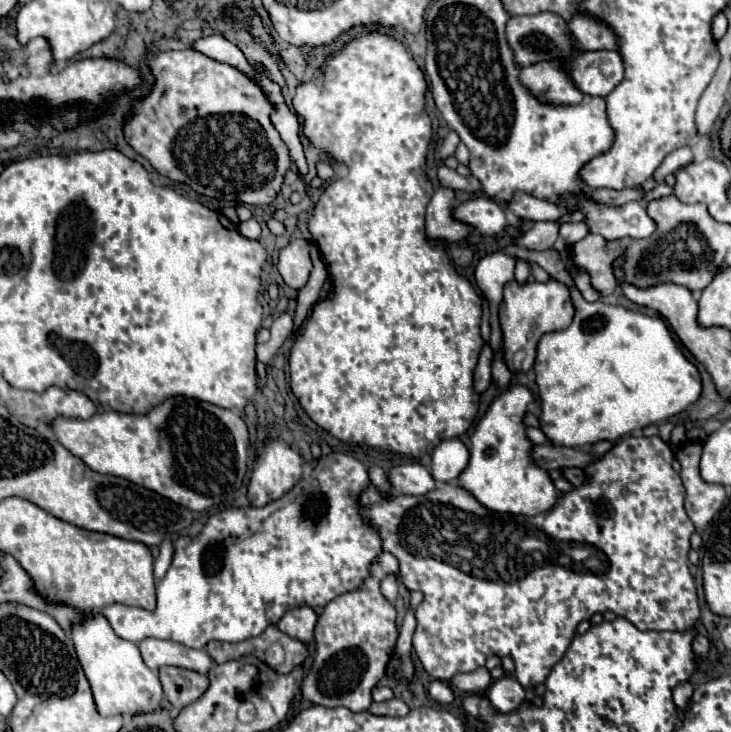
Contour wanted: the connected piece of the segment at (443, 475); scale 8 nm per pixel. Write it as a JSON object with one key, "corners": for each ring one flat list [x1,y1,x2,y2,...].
{"corners":[[459,439,443,441,433,451,431,475,435,481,455,481,469,463,469,451]]}

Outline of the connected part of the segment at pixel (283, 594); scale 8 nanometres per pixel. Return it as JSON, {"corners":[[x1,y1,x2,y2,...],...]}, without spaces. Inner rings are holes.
{"corners":[[329,453,325,457,319,459,317,467,313,469,313,473,307,477,307,479,301,479,291,491,287,491,281,499,277,501,271,501,267,503,265,507,235,507,235,509,225,509,225,511,219,511,215,515,209,517,207,525,203,527,203,531,197,535,197,537,179,537,179,541,175,543,175,555,173,555,173,561,171,561,171,567,167,569,167,575,159,581,156,585,156,607,153,611,147,611,147,609,141,609,141,607,129,607,129,605,111,605,111,607,105,607,101,613,107,617,107,621,111,623,113,631,121,637,121,639,127,639,127,641,133,641,133,643,139,643,147,637,157,637,157,639,171,639,171,641,177,641,177,643,183,643,187,647,193,647,193,649,203,649,211,639,219,639,219,641,229,641,229,643,239,643,243,639,249,639,249,637,255,637,259,633,265,631,267,625,277,625,277,621,285,615,285,611,293,609,293,607,325,607,329,601,333,601,335,597,347,593,347,591,355,591,363,585,363,581,371,575,369,567,375,563,375,559,383,553,383,547,381,547,381,535,379,535,379,529,369,523,361,511,359,511,359,497,361,493,367,489,369,485,369,471,367,467,357,461,355,457,351,455,345,455,345,453]]}

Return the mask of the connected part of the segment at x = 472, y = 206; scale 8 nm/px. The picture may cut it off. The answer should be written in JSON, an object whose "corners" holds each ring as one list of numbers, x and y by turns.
{"corners":[[473,197,455,207,453,217,481,231,483,235,495,235,505,227,505,213,499,203,487,197]]}

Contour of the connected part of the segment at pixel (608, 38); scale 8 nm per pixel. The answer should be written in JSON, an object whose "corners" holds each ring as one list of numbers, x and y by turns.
{"corners":[[575,15,567,23,571,39,575,39,577,51,597,51,597,49,617,49,615,33,599,19,589,15]]}

